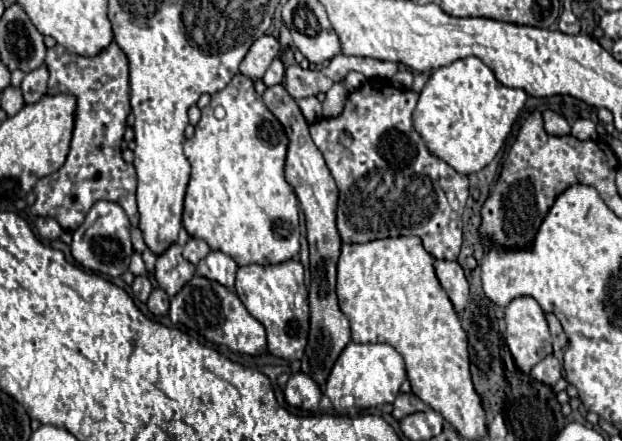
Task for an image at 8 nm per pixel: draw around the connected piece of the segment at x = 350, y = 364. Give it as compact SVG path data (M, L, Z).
M350 343L338 357L336 365L332 367L330 377L324 385L324 393L330 397L334 409L340 415L354 415L360 410L393 404L396 395L400 393L400 385L404 383L404 379L406 379L404 359L392 345Z

